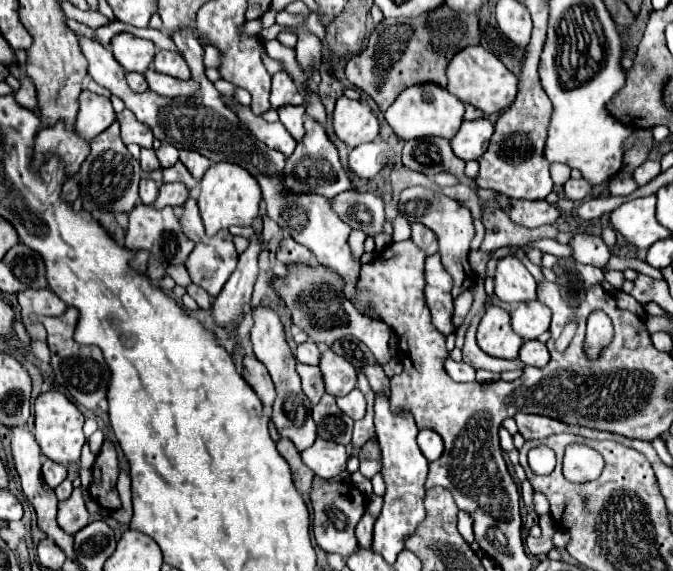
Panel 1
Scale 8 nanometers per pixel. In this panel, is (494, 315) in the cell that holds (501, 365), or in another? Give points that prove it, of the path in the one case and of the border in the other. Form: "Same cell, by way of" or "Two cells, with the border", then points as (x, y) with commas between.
Two cells, with the border (484, 312), (484, 316), (476, 329), (476, 341), (479, 348), (495, 358), (518, 359)

